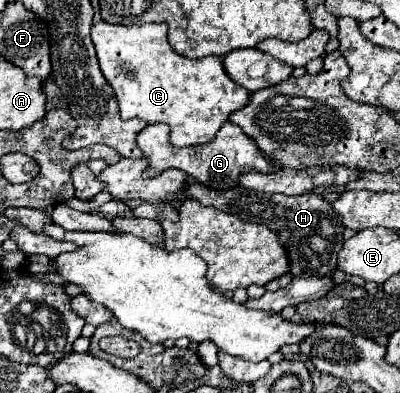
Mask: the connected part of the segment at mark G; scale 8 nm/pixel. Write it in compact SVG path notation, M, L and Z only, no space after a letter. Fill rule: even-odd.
M225 122L217 132L215 140L207 142L205 146L187 146L187 148L175 148L169 144L169 128L165 124L149 124L137 134L137 146L149 164L147 170L143 172L145 178L153 178L153 174L159 174L161 170L167 168L179 168L205 186L211 186L215 190L229 190L235 188L237 176L241 172L271 172L271 164L261 156L253 140L231 122Z

